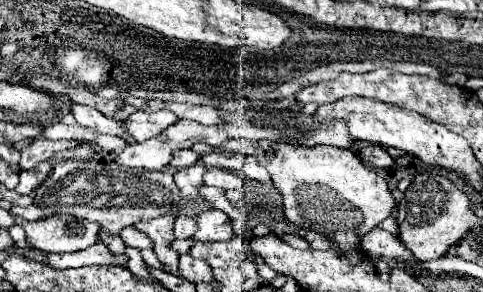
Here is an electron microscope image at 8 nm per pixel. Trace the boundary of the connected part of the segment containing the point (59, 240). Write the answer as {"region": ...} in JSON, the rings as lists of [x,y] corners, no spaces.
{"region":[[[60,214],[56,218],[42,218],[34,222],[16,216],[16,224],[20,224],[26,230],[26,238],[34,248],[46,252],[86,250],[96,242],[98,232],[98,224],[70,214]]]}

